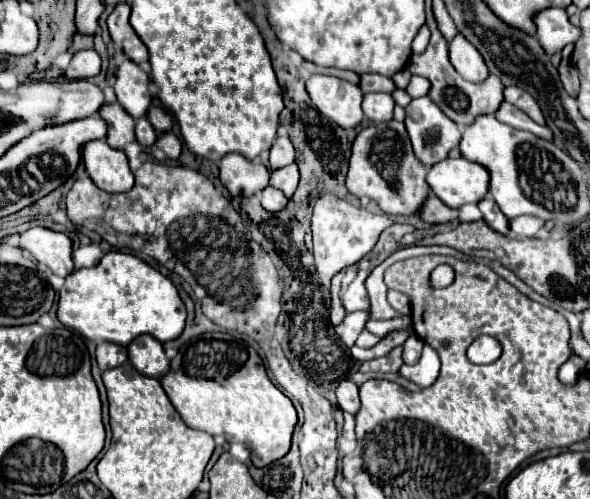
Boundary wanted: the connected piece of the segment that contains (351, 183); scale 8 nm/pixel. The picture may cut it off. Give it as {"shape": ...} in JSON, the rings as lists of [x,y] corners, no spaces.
{"shape":[[[372,122],[360,130],[350,156],[350,168],[346,176],[346,188],[356,198],[370,196],[384,214],[390,216],[418,216],[426,204],[430,186],[426,182],[426,168],[414,158],[410,138],[402,122]]]}

